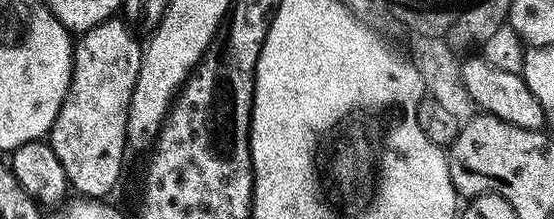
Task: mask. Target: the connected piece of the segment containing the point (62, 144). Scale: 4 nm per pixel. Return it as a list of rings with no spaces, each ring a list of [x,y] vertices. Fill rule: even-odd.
[[[112,19],[86,30],[73,45],[71,82],[51,127],[49,144],[65,167],[70,188],[84,197],[106,198],[123,173],[127,112],[143,62],[143,49],[134,36],[122,20]]]

